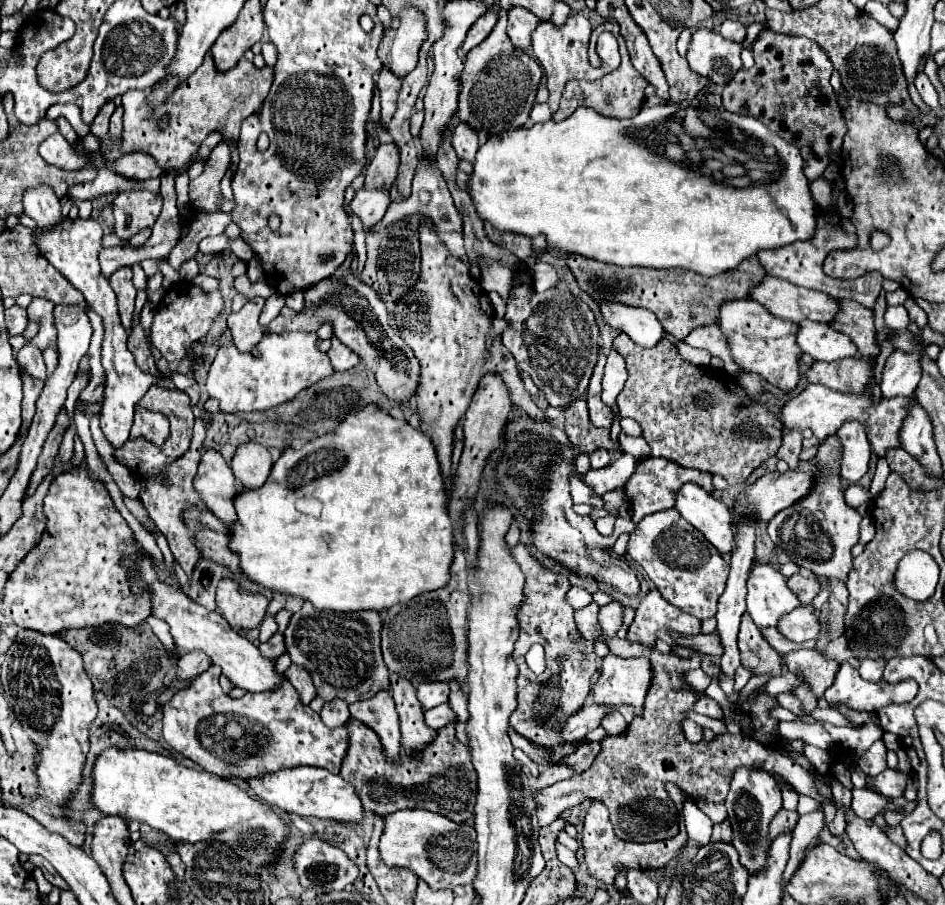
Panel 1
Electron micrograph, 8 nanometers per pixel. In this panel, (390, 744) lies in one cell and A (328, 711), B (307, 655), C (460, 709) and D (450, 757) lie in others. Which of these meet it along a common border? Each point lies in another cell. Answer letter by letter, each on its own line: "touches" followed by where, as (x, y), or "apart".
A: touches (348, 711)
B: touches (369, 698)
C: apart
D: touches (378, 741)

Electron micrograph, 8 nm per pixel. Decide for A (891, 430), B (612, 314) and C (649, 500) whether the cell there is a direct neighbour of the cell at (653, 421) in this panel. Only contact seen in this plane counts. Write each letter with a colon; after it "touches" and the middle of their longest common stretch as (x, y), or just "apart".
A: touches (781, 421)
B: touches (638, 344)
C: touches (681, 465)

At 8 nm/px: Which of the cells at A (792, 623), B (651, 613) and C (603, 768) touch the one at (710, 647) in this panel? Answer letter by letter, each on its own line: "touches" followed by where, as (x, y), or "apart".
A: apart
B: touches (685, 636)
C: touches (698, 650)

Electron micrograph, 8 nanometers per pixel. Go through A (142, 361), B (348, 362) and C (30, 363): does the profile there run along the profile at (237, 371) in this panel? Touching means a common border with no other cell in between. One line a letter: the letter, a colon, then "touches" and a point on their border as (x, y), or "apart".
A: apart
B: touches (330, 361)
C: apart

